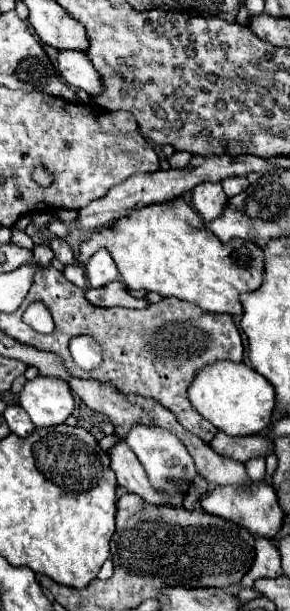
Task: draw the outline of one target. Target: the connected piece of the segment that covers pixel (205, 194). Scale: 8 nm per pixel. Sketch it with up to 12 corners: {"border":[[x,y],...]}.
{"border":[[201,183],[193,209],[205,221],[219,217],[227,195],[221,183]]}

